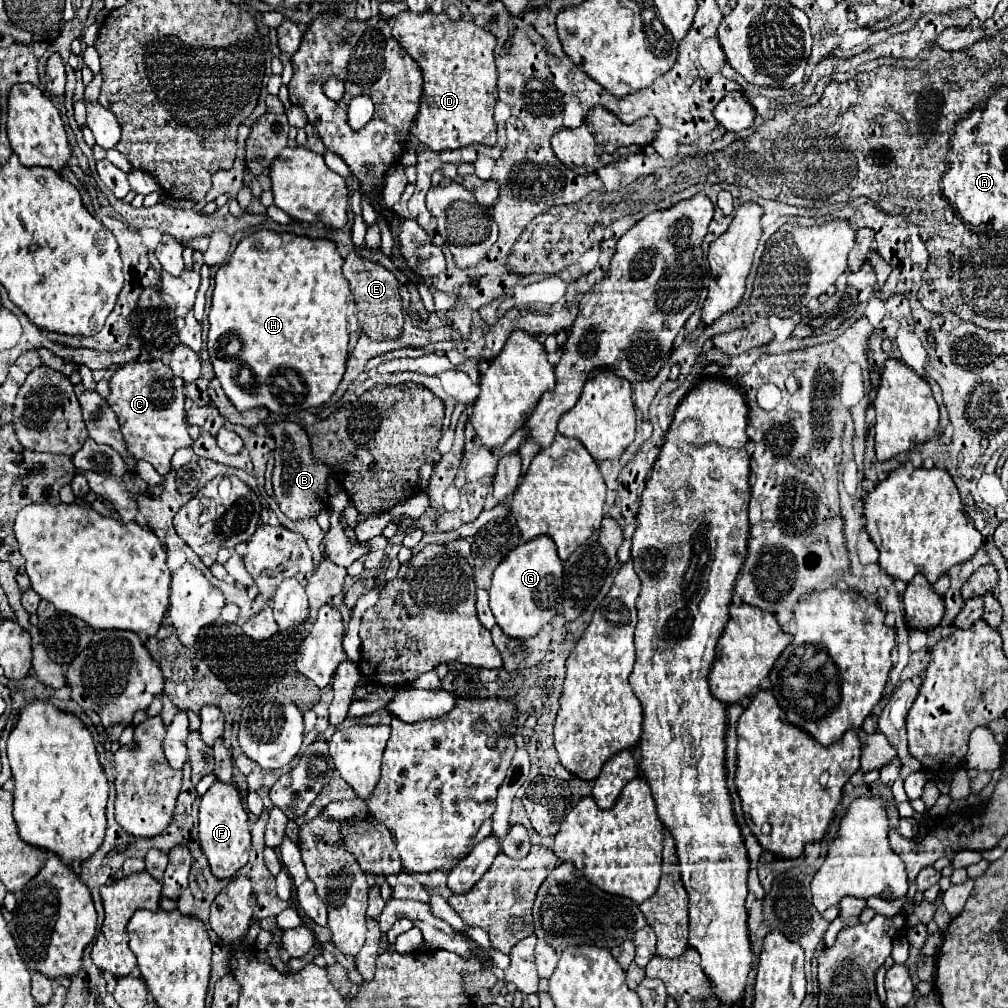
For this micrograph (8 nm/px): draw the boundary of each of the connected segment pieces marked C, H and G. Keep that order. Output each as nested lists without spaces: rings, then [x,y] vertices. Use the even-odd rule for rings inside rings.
[[[132,361],[120,365],[110,379],[110,395],[106,401],[118,417],[128,451],[136,459],[148,461],[160,475],[170,471],[172,455],[180,447],[192,445],[184,411],[184,381],[162,361]]]
[[[266,229],[244,237],[230,261],[216,271],[208,321],[208,353],[214,373],[238,411],[268,407],[272,413],[290,415],[330,401],[342,381],[348,353],[358,339],[354,299],[342,275],[342,257],[336,243]],[[230,341],[238,345],[232,347]]]
[[[546,535],[514,547],[500,567],[496,567],[490,593],[490,609],[496,623],[508,637],[528,639],[560,613],[562,601],[562,559],[556,545]]]

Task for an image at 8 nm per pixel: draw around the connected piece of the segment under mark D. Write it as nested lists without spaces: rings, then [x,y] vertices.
[[[402,11],[392,21],[394,39],[418,61],[424,73],[424,93],[420,111],[410,133],[432,151],[462,149],[470,143],[494,145],[496,123],[492,109],[496,103],[496,37],[468,19],[450,19],[446,13]]]

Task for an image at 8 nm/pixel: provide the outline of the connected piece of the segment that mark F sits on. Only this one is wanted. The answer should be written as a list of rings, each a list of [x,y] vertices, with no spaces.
[[[214,781],[212,787],[200,799],[200,823],[198,837],[204,855],[208,857],[210,869],[220,879],[230,879],[246,861],[250,851],[250,821],[242,805],[242,795],[236,783]]]

